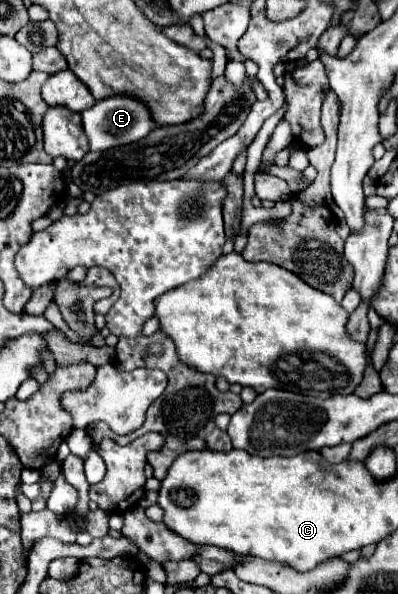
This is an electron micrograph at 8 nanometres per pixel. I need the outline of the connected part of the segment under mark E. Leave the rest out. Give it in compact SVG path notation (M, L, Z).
M134 95L106 97L94 103L90 109L84 109L80 115L82 115L84 133L90 143L90 151L106 151L112 147L122 147L140 141L142 137L148 137L148 133L158 127L158 123L152 119L148 105L144 101L138 101Z

